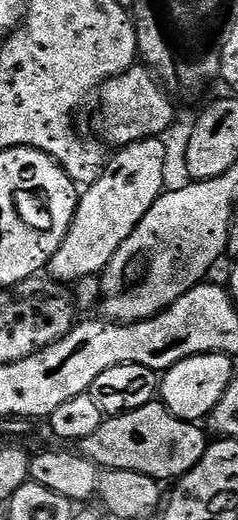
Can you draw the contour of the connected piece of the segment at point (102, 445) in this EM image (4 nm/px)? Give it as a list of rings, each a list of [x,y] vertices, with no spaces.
[[[153,401],[133,411],[105,418],[98,430],[84,439],[82,454],[100,469],[133,471],[157,481],[176,481],[198,465],[206,447],[203,437],[196,431],[188,431],[188,427],[185,420],[170,414],[163,402]]]

